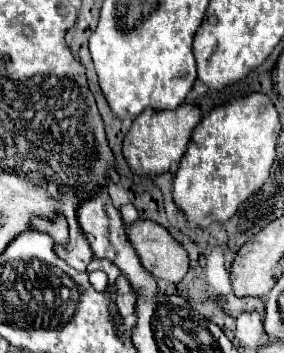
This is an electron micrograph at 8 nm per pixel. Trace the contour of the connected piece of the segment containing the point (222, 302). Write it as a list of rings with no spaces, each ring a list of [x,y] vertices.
[[[227,294],[227,296],[219,296],[217,304],[225,310],[225,314],[229,314],[233,318],[252,310],[260,312],[262,319],[265,316],[264,303],[259,297],[237,298],[235,294]]]

